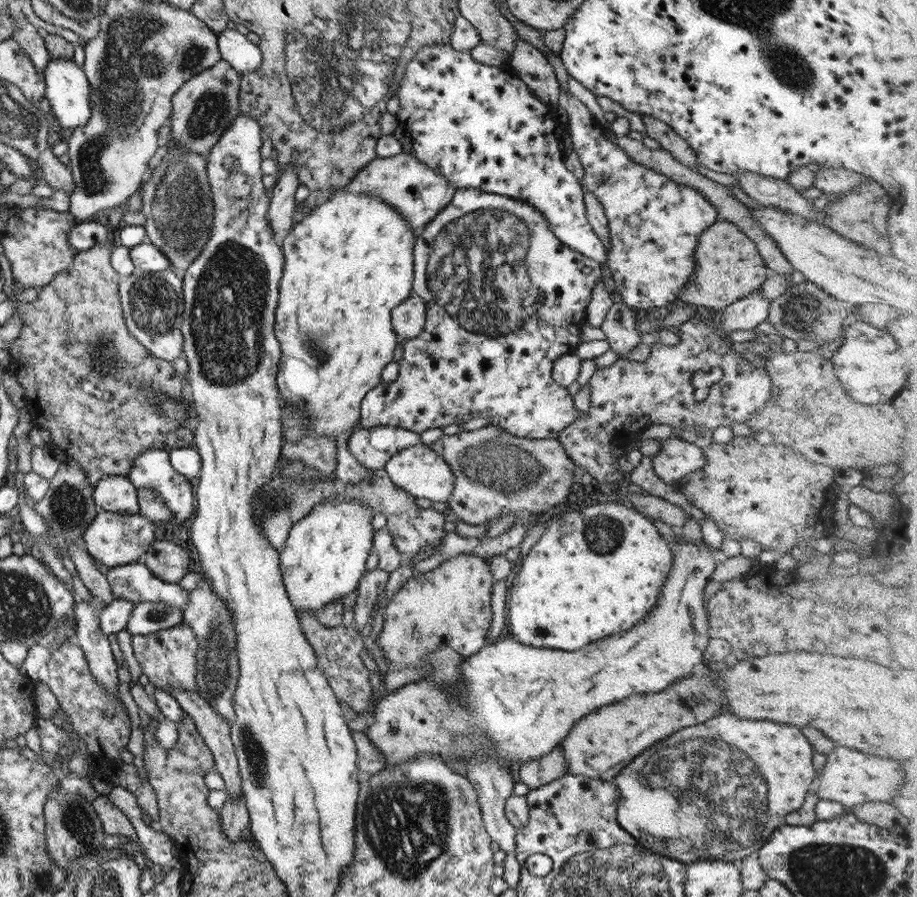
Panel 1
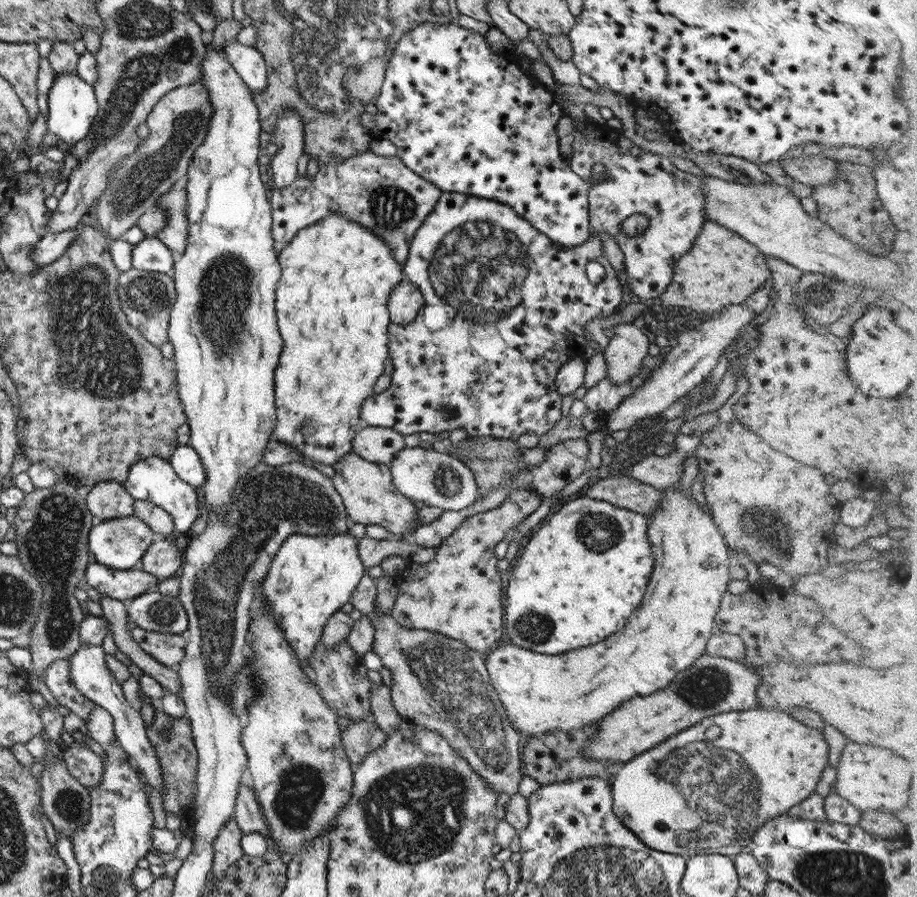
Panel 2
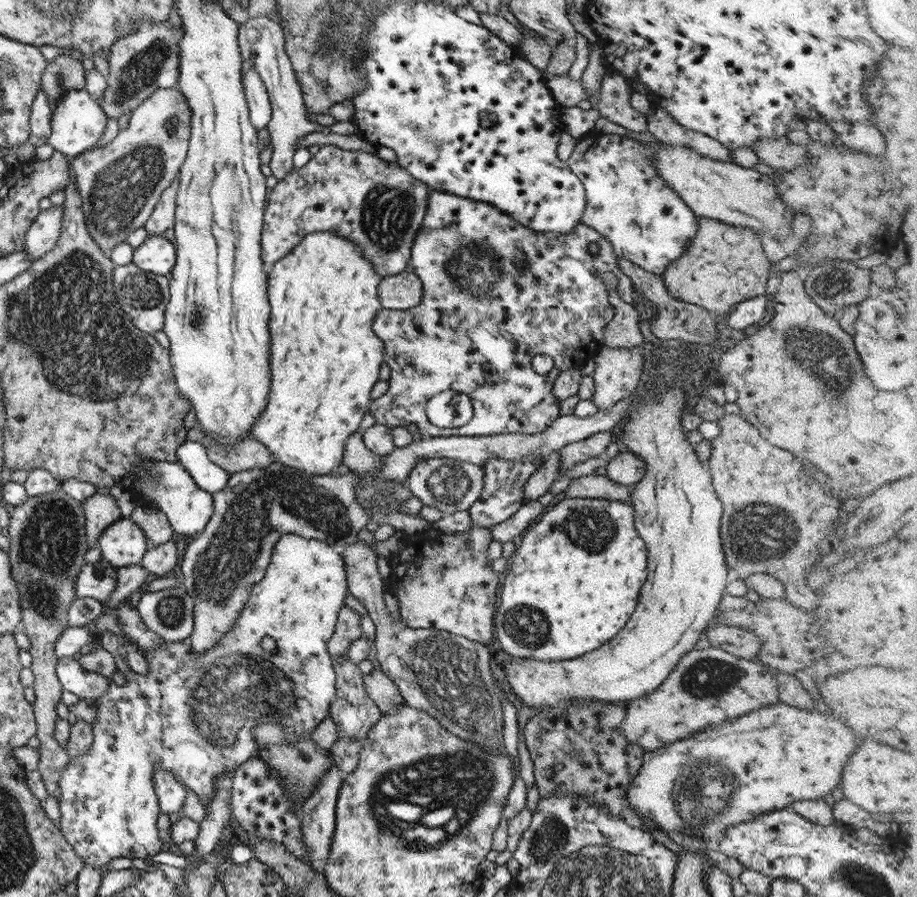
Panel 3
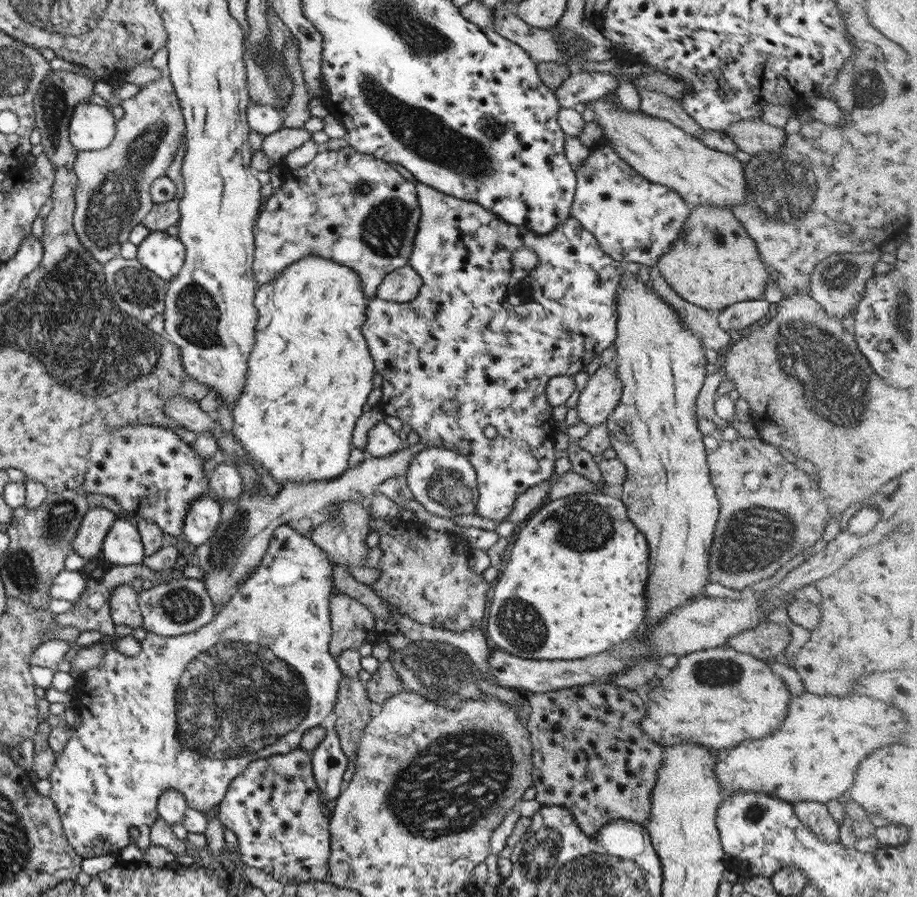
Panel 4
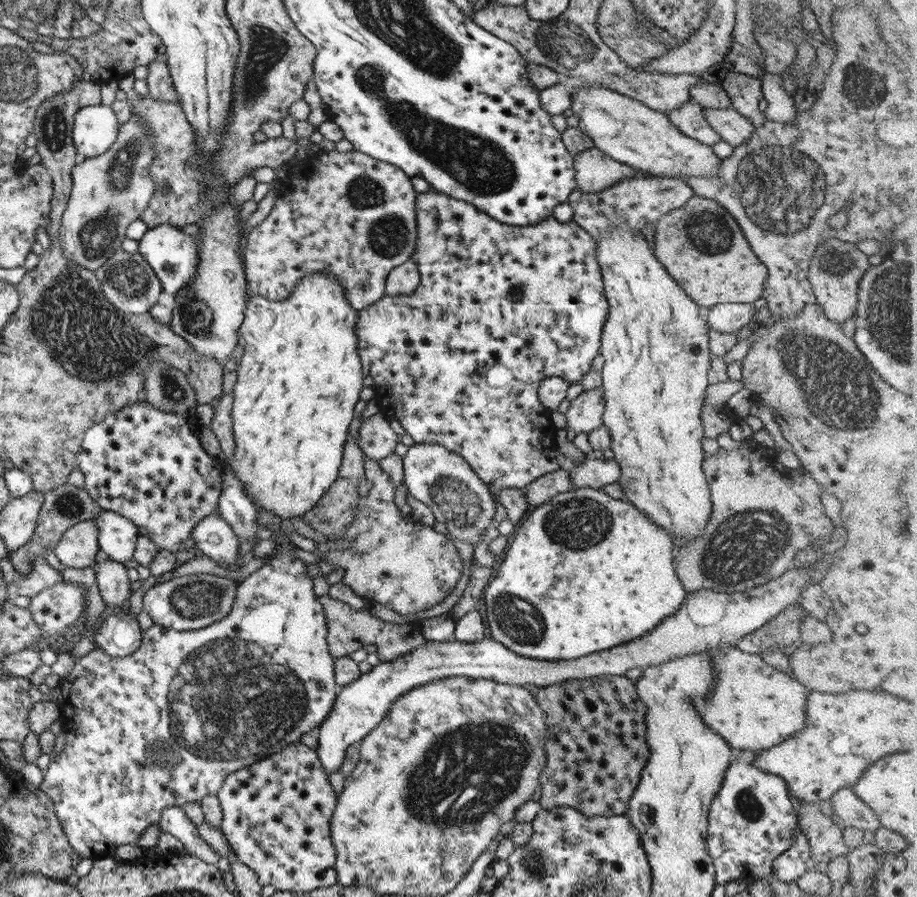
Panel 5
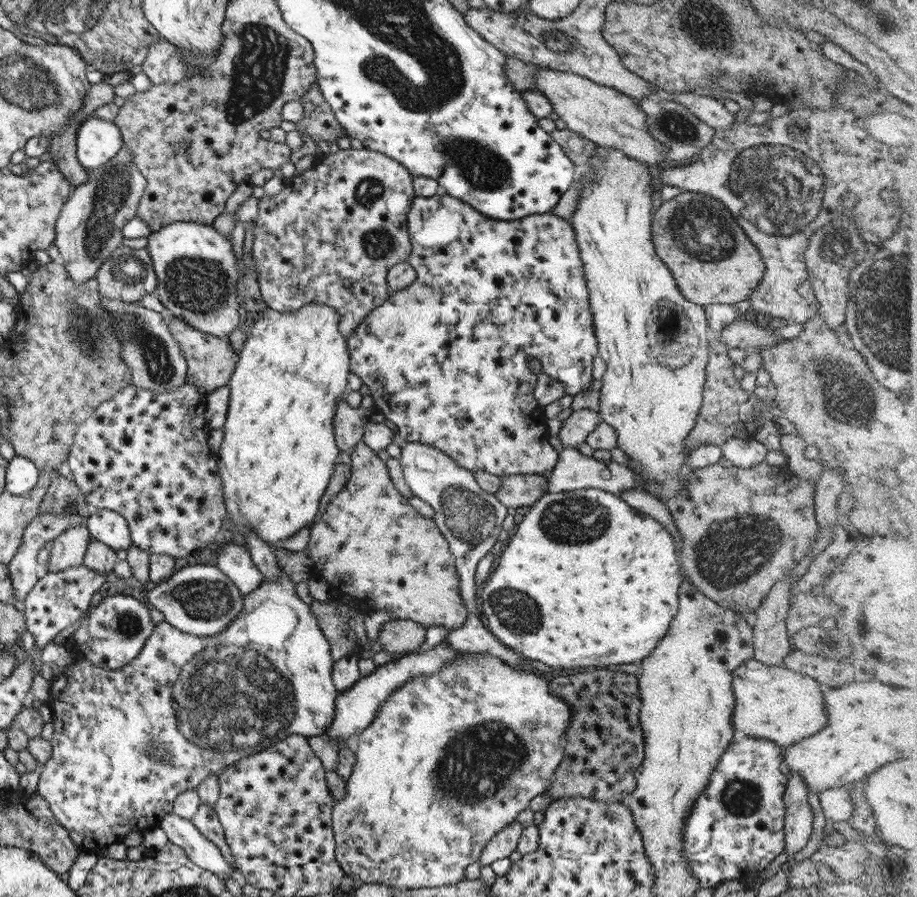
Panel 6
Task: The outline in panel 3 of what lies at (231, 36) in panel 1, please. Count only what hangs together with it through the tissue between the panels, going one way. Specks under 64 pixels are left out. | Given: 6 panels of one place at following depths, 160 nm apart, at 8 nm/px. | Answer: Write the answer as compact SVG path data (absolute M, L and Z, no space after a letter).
M243 66L242 85L251 124L256 129L265 128L270 119L270 102L265 85L253 67Z

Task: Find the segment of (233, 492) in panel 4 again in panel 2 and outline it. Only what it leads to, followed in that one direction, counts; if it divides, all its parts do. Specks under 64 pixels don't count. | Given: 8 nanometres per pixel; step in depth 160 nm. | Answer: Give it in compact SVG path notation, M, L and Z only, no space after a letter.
M178 444L167 461L179 480L191 487L203 486L205 471L197 453L188 444Z

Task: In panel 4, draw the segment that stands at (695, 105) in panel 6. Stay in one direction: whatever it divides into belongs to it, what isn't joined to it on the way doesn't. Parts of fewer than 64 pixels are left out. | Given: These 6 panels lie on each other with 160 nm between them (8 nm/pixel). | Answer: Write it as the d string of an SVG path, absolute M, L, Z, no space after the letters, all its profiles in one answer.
M742 118L723 132L738 150L749 155L777 152L785 143L784 130L763 123L760 118Z

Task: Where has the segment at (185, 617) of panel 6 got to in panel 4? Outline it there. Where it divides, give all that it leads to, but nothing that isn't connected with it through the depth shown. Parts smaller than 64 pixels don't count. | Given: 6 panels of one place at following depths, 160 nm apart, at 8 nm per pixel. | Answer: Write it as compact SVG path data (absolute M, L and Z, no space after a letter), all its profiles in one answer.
M173 579L169 583L154 584L137 595L142 628L159 636L179 636L209 623L215 615L214 604L201 579Z

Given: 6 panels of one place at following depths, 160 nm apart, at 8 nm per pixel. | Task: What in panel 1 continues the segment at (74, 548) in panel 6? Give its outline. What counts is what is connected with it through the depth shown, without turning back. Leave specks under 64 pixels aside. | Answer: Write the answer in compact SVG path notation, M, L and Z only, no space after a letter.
M106 476L92 487L92 499L97 509L115 511L126 515L137 515L137 490L123 476Z

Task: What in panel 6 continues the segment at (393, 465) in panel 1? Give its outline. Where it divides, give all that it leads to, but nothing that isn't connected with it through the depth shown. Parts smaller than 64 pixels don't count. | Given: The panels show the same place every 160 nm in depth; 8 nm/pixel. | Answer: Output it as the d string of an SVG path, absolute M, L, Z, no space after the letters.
M418 442L400 443L401 452L398 462L401 466L405 485L414 496L433 508L434 525L447 541L450 553L454 558L459 579L460 597L466 612L475 611L475 590L473 581L475 566L480 558L491 550L501 530L501 522L507 515L503 506L489 492L475 484L470 470L457 466L446 454L429 445Z

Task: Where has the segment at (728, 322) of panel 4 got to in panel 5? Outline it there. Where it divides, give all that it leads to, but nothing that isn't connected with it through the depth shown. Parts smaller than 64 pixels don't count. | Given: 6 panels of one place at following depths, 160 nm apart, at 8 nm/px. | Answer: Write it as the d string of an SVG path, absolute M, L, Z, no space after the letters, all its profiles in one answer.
M723 303L709 307L706 324L720 333L736 332L745 325L761 320L762 313L755 310L751 303Z

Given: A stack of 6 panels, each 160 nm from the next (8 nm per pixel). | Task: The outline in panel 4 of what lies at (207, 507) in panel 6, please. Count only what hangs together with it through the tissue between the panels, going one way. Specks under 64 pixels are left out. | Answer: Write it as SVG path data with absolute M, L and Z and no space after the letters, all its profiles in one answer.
M156 424L113 427L109 432L96 436L90 444L85 477L78 491L82 494L88 492L109 496L126 512L129 519L153 521L165 534L176 537L180 535L183 515L191 501L208 494L209 483L203 474L204 462L193 454L189 443L179 440L168 428Z

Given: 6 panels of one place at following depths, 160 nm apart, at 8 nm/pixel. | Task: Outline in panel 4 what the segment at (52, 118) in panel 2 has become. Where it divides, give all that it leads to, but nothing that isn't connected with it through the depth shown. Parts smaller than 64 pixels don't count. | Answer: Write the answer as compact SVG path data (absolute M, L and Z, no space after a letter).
M89 101L78 102L68 122L68 140L77 151L105 148L115 134L116 120L110 109Z

